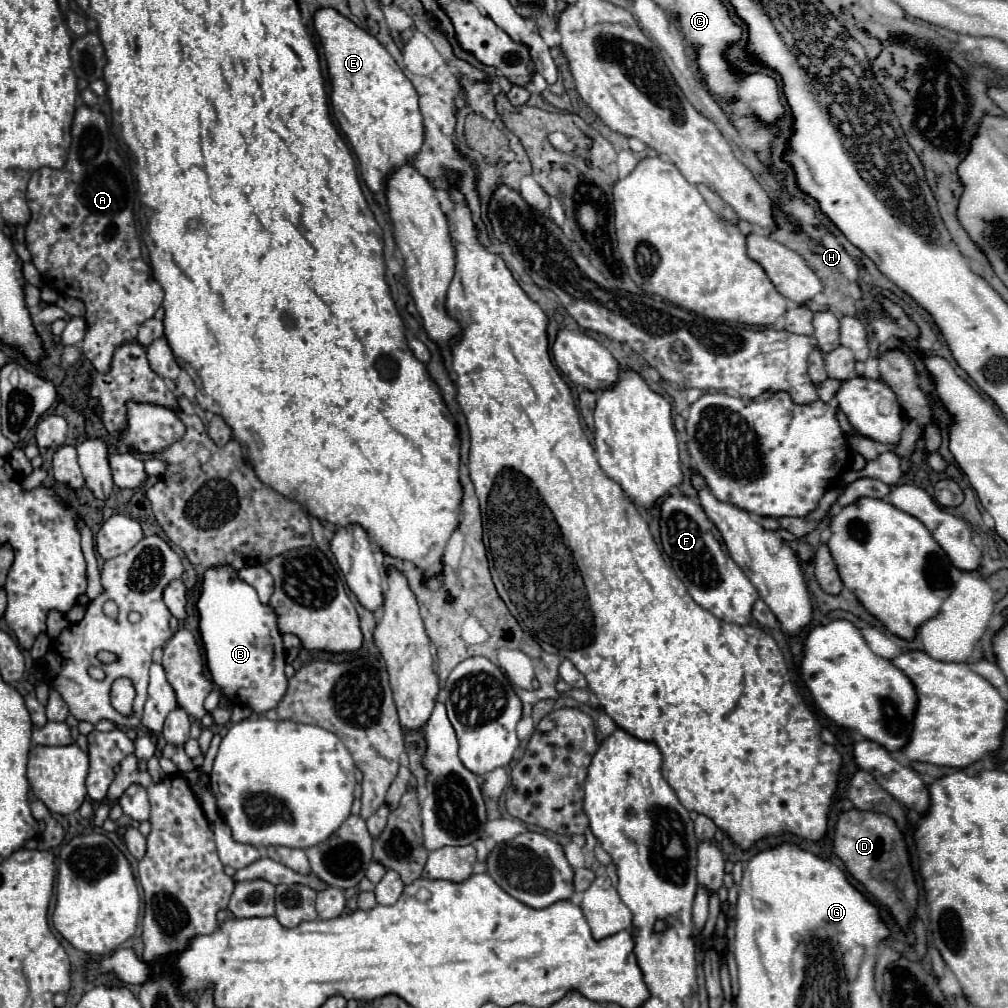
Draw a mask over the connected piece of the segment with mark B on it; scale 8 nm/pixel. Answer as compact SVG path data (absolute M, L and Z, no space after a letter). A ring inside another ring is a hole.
M215 565L203 573L197 611L211 681L223 689L223 695L247 705L253 713L275 709L285 697L287 677L285 647L273 607L259 601L257 591L239 577L237 569L231 565Z

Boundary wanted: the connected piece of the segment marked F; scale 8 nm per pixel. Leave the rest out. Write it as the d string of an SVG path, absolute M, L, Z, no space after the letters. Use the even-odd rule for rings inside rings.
M669 495L661 503L661 543L671 559L671 567L685 583L689 595L703 609L711 611L717 619L747 625L751 619L753 603L759 599L757 589L751 585L741 567L723 549L721 537L713 521L705 515L701 503L685 495Z

